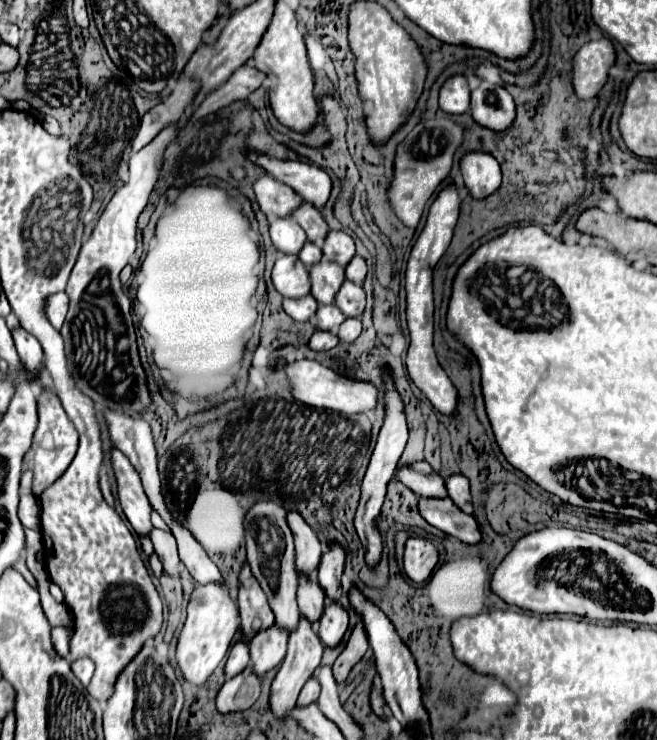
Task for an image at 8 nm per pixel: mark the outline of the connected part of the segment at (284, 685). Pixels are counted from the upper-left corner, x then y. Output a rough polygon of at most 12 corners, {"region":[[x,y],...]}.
{"region":[[303,617],[271,685],[271,711],[289,719],[323,645]]}

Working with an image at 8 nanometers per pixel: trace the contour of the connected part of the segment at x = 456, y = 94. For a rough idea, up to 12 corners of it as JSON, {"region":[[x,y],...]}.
{"region":[[463,75],[447,79],[439,105],[451,115],[469,109],[469,85]]}

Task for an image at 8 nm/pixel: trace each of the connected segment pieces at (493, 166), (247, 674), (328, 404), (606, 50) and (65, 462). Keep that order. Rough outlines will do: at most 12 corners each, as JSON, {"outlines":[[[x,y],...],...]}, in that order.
{"outlines":[[[467,153],[461,173],[473,199],[501,185],[499,163],[487,153]],[[251,669],[223,683],[215,703],[225,715],[249,709],[259,697]],[[317,361],[287,363],[295,399],[345,415],[377,407],[377,387]],[[607,37],[585,43],[573,59],[579,99],[593,99],[617,61]],[[51,385],[37,399],[33,493],[71,465],[79,433]]]}

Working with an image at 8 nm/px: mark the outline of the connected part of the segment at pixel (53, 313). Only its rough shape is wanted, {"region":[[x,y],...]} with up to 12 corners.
{"region":[[67,293],[49,297],[47,317],[61,329],[67,307]]}

